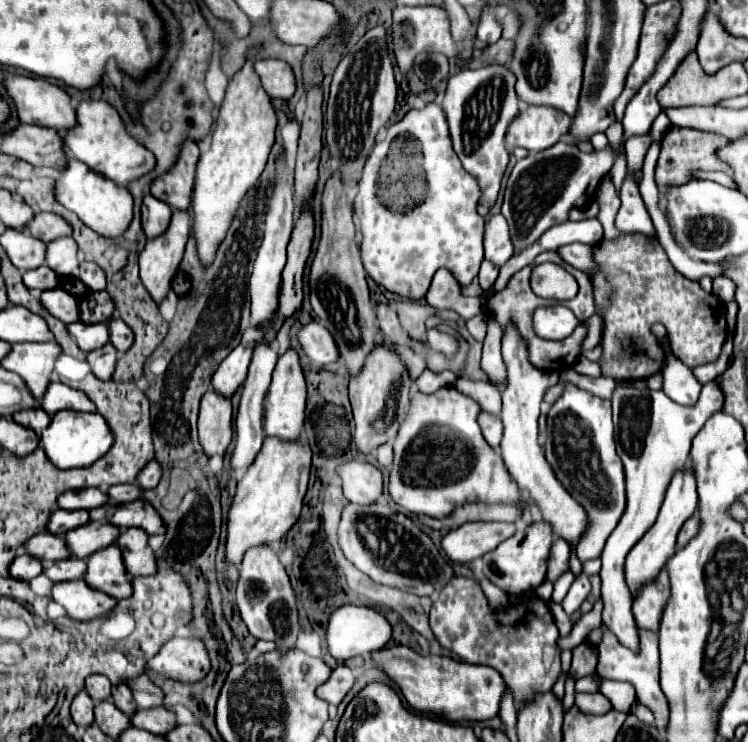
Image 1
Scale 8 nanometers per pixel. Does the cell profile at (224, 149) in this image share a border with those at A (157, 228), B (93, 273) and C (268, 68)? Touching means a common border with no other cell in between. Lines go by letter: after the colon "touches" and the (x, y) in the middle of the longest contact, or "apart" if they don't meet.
A: apart
B: apart
C: touches (259, 81)

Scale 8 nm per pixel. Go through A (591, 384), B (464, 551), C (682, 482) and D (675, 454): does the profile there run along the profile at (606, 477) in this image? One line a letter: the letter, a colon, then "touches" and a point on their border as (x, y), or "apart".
A: touches (586, 390)
B: apart
C: apart
D: touches (623, 473)

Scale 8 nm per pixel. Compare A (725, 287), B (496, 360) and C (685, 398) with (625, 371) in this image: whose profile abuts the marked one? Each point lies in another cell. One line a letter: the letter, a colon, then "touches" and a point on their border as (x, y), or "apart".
A: touches (717, 298)
B: apart
C: touches (680, 359)

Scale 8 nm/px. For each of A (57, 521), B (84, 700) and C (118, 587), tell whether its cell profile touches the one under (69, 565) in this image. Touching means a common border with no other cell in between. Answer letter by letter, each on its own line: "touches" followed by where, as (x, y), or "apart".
A: apart
B: apart
C: touches (84, 569)

